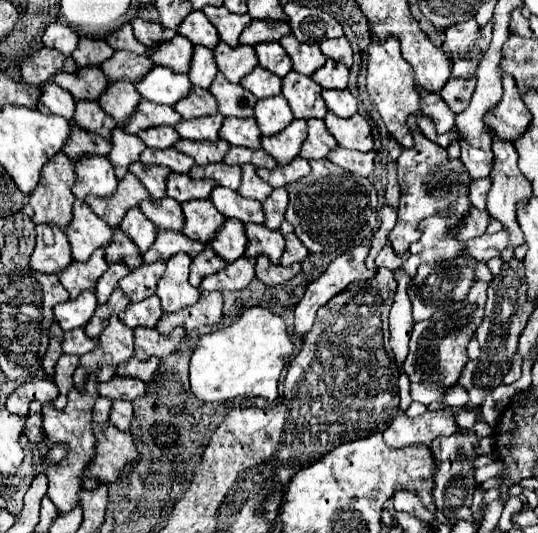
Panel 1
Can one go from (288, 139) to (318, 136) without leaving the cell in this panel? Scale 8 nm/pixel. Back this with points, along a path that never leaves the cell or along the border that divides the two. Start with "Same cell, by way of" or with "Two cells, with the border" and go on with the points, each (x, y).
Two cells, with the border (299, 156), (301, 146), (304, 146), (306, 137), (308, 136), (307, 121)

